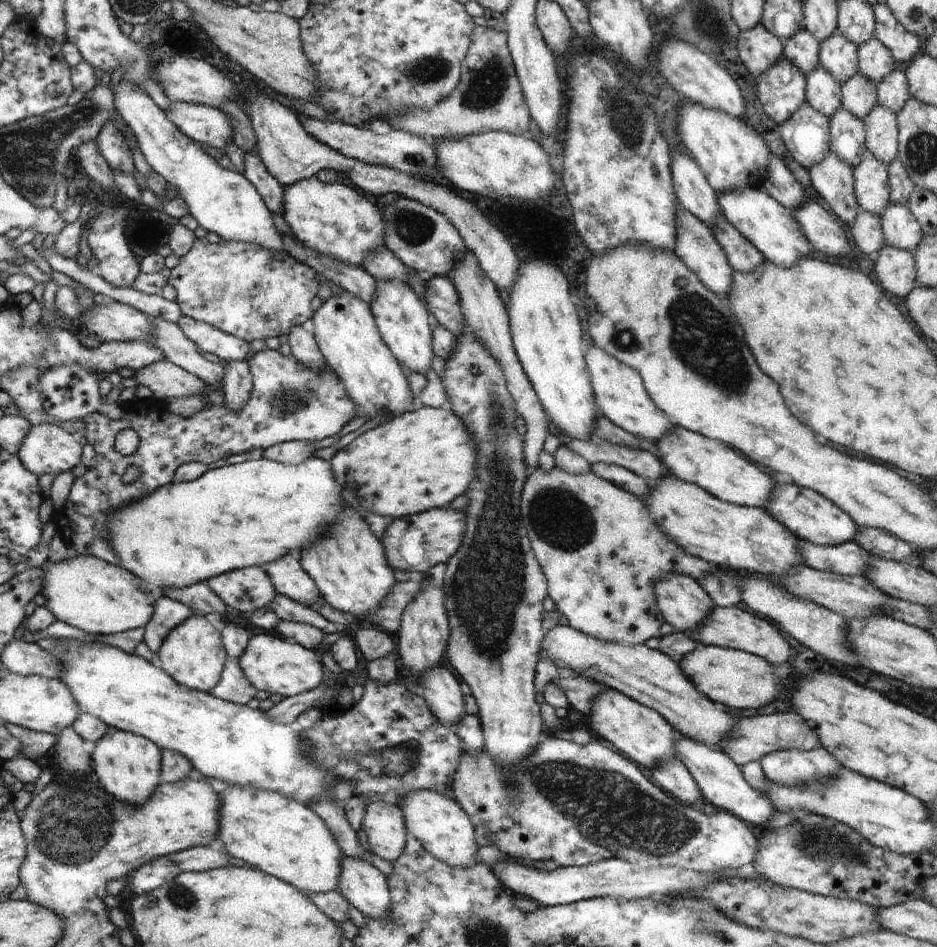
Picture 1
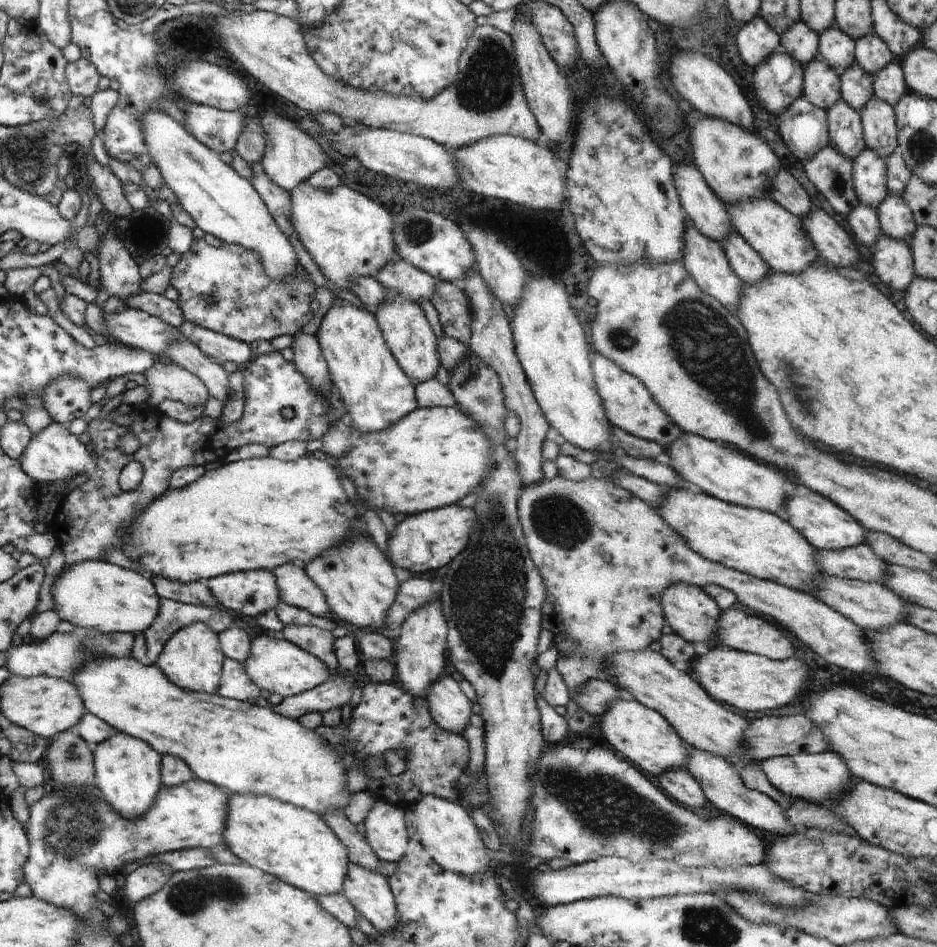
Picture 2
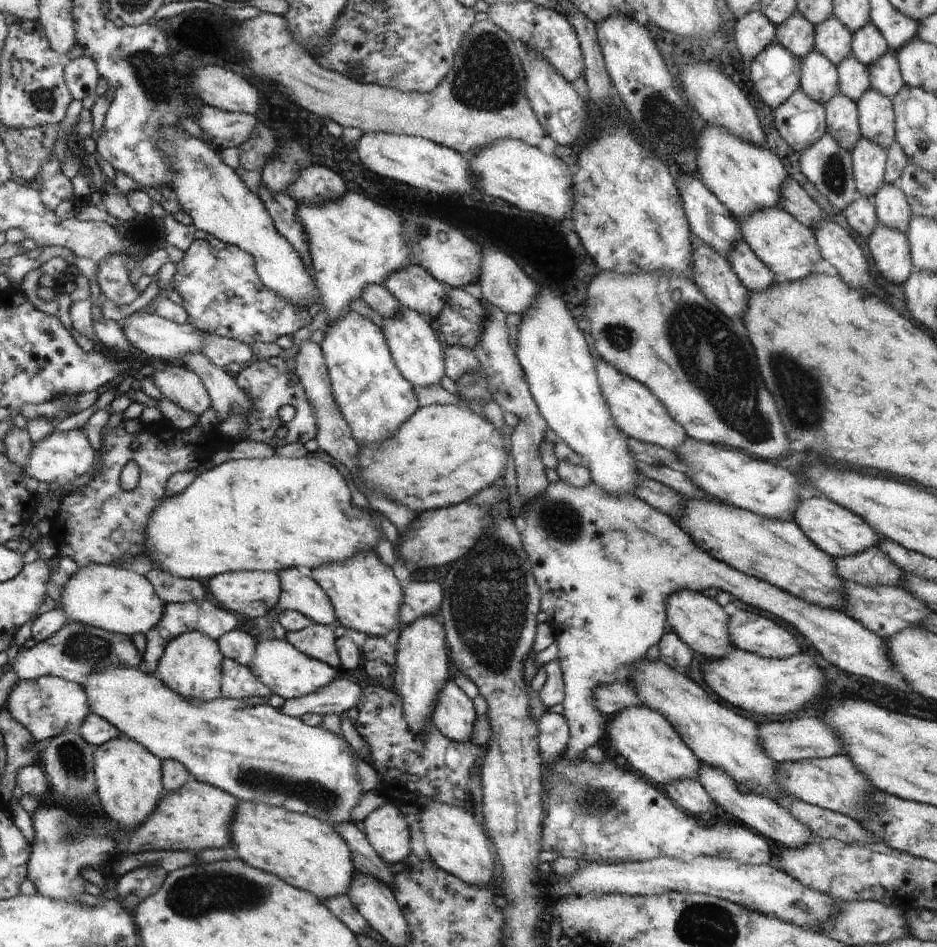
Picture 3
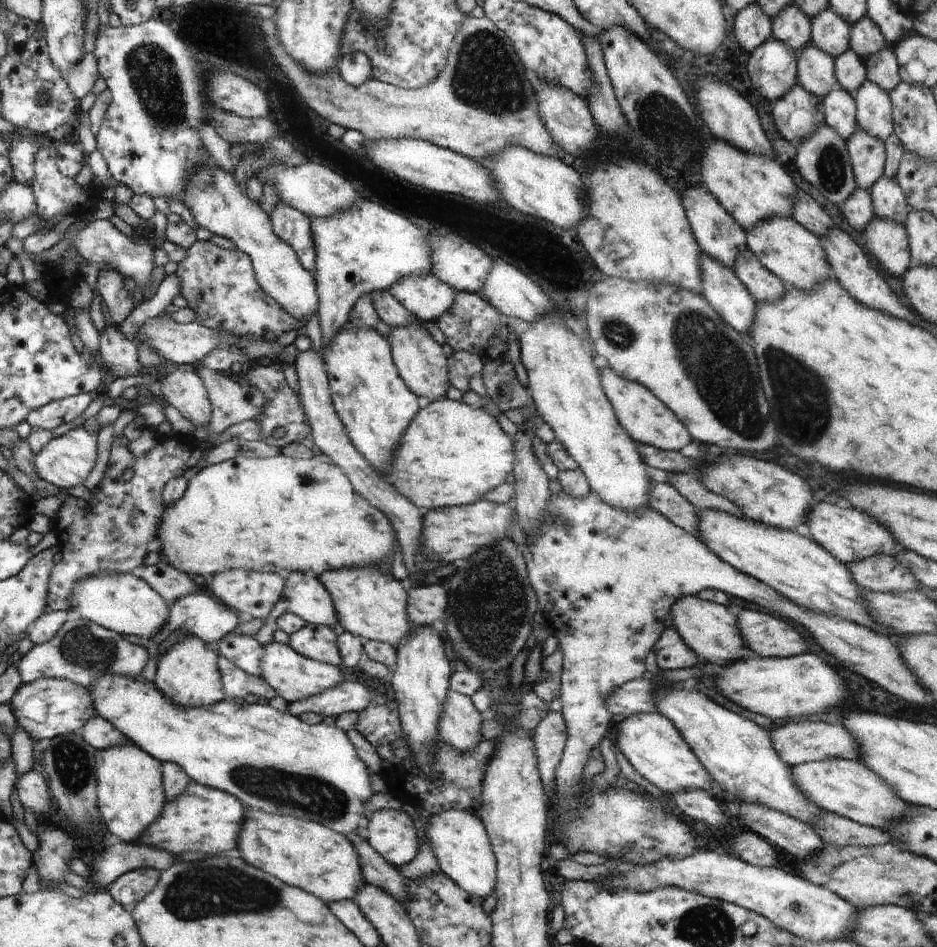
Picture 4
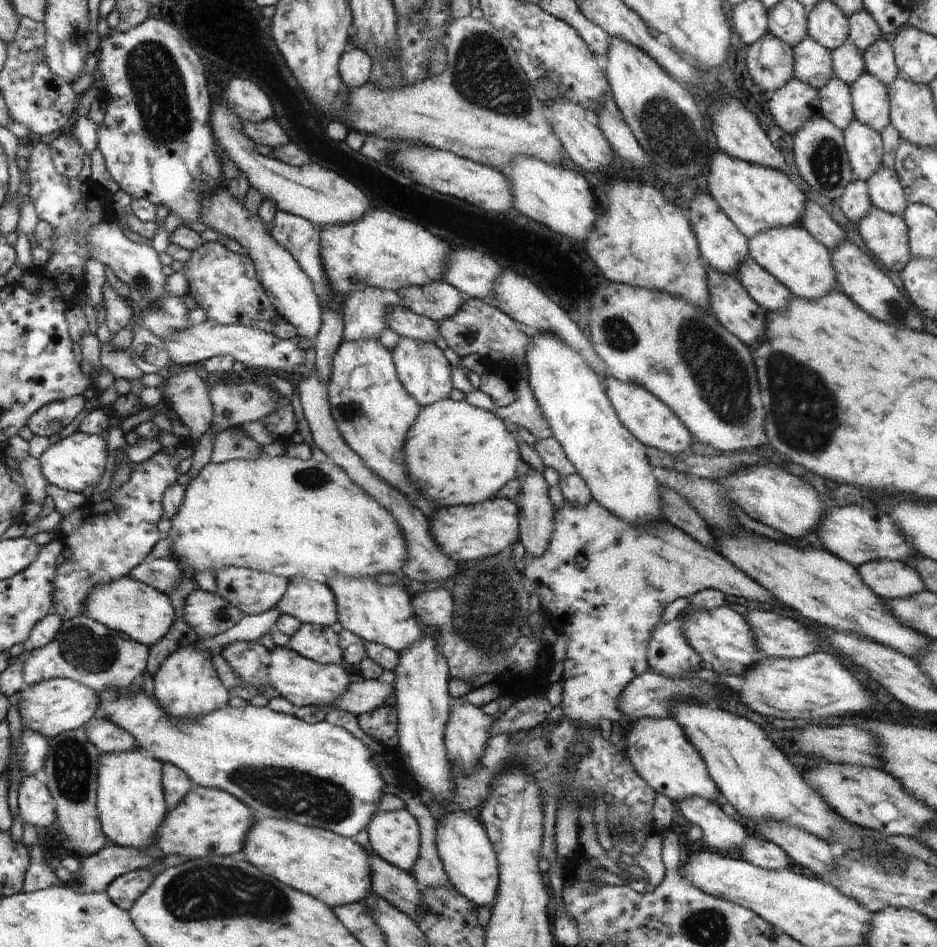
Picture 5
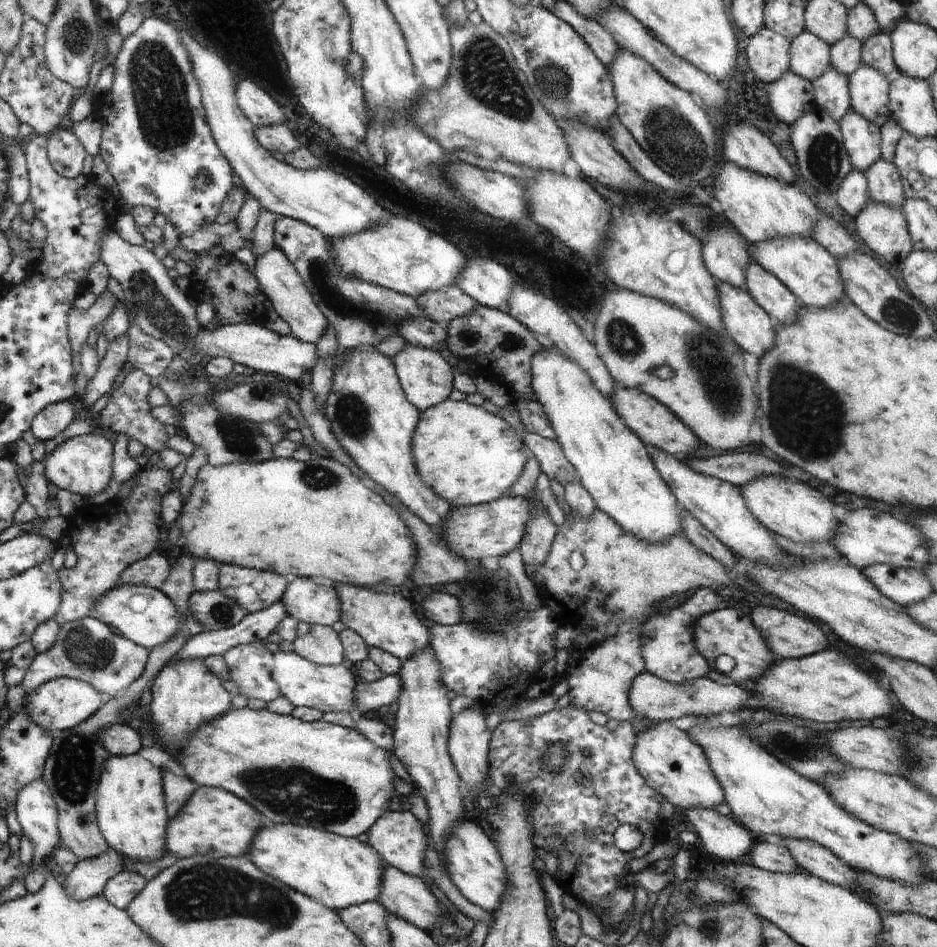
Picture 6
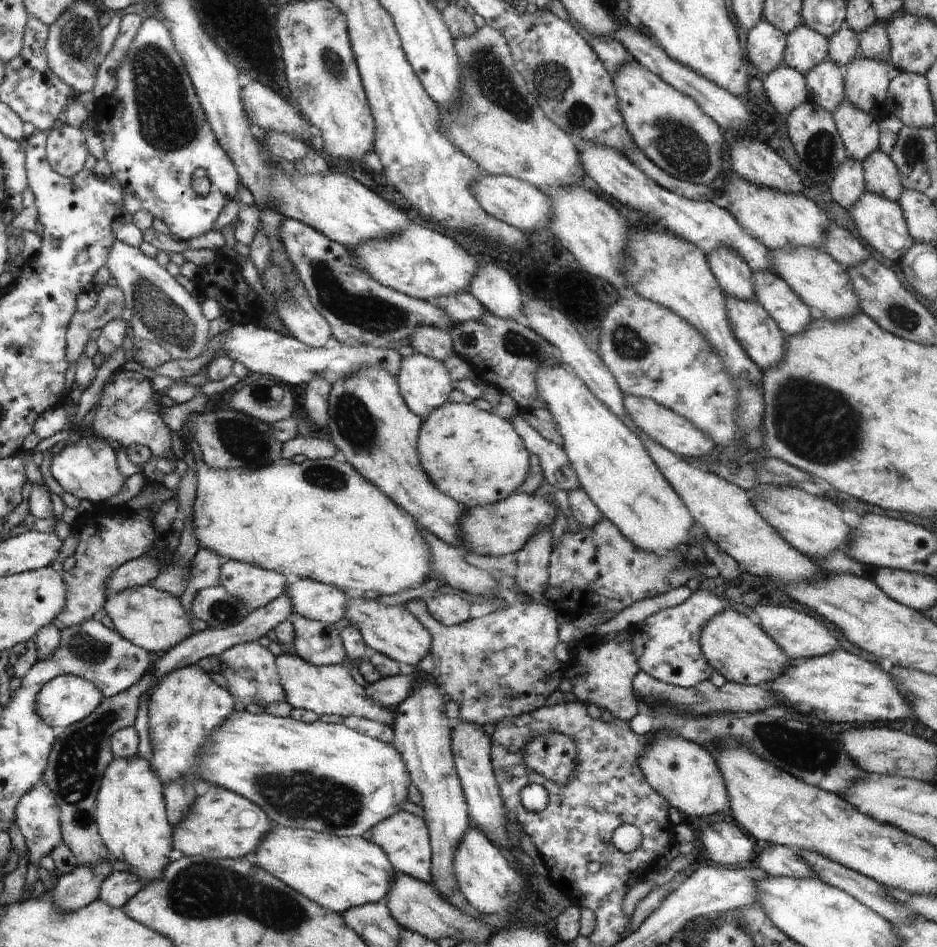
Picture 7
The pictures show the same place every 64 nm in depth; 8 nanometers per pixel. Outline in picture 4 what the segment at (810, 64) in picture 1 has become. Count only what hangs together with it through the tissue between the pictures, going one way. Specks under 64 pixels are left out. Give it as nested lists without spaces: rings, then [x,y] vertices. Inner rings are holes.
[[[795,4],[788,5],[774,18],[770,19],[772,37],[781,41],[786,47],[795,52],[810,44],[810,20],[799,10]]]

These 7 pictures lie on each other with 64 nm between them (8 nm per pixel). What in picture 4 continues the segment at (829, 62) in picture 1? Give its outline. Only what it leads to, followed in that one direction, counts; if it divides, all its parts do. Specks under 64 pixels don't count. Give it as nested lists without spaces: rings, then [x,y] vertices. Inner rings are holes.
[[[830,8],[810,20],[810,42],[834,59],[848,48],[850,26]]]

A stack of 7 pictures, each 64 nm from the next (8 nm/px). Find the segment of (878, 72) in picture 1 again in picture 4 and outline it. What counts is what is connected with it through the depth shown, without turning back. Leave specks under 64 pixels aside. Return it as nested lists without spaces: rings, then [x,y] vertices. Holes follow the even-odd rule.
[[[866,16],[850,26],[848,48],[861,60],[865,60],[867,57],[875,54],[884,46],[887,46],[887,44],[879,29]]]

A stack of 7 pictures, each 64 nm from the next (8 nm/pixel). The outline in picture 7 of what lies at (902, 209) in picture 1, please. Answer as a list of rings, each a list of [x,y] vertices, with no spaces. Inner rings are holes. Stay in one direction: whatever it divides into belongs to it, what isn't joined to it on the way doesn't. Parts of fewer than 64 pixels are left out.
[[[875,148],[867,158],[860,163],[865,189],[877,196],[897,202],[901,196],[902,187],[895,164],[885,152]]]

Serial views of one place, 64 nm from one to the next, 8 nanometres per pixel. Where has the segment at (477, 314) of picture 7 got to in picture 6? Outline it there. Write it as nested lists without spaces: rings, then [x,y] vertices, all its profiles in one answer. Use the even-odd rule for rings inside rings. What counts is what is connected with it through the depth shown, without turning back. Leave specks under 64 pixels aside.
[[[445,286],[435,292],[425,292],[415,296],[415,302],[429,319],[439,326],[449,323],[453,318],[467,318],[475,310],[475,300],[466,296],[455,286]]]

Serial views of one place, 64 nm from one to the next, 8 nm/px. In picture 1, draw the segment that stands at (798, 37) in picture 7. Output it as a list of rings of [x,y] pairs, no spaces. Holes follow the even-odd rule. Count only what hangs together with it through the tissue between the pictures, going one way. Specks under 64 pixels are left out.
[[[821,67],[806,74],[804,81],[805,102],[820,115],[829,118],[841,107],[840,84]]]

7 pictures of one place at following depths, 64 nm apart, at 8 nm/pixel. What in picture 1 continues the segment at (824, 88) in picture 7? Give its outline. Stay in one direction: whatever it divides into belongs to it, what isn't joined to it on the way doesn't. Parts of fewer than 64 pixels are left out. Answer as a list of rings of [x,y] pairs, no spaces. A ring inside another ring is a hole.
[[[843,107],[828,118],[828,150],[851,170],[867,154],[862,122]]]

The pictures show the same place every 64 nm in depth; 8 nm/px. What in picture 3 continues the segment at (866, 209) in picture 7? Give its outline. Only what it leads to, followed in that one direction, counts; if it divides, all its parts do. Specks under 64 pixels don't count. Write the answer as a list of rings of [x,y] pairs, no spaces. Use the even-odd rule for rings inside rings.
[[[876,223],[866,239],[877,277],[891,284],[903,284],[913,271],[906,235]]]

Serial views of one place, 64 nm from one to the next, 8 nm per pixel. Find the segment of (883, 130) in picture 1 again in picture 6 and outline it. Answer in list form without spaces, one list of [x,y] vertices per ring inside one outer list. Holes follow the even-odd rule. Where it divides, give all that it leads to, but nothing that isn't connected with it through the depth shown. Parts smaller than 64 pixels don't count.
[[[860,63],[846,77],[850,109],[879,127],[889,119],[888,82],[881,72]]]

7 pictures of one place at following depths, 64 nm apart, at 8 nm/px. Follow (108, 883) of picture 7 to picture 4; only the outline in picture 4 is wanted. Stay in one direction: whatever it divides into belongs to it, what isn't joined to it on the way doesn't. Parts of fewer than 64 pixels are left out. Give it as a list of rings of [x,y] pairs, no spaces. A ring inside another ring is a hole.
[[[154,868],[135,869],[118,876],[105,890],[121,908],[132,912],[132,908],[157,884],[160,871]]]

